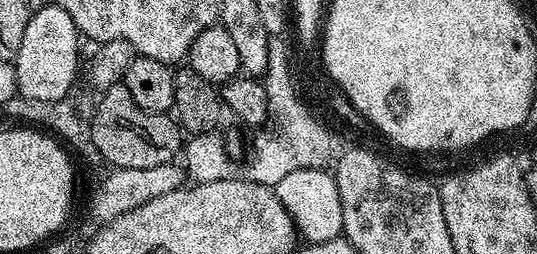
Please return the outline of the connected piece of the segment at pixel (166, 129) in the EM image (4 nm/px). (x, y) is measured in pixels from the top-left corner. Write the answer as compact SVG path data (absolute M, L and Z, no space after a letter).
M124 82L100 92L99 98L93 120L90 118L87 126L94 152L98 156L101 154L110 168L155 169L155 165L172 163L182 154L183 132L176 118L139 109L139 105L131 101L131 93L127 93Z

